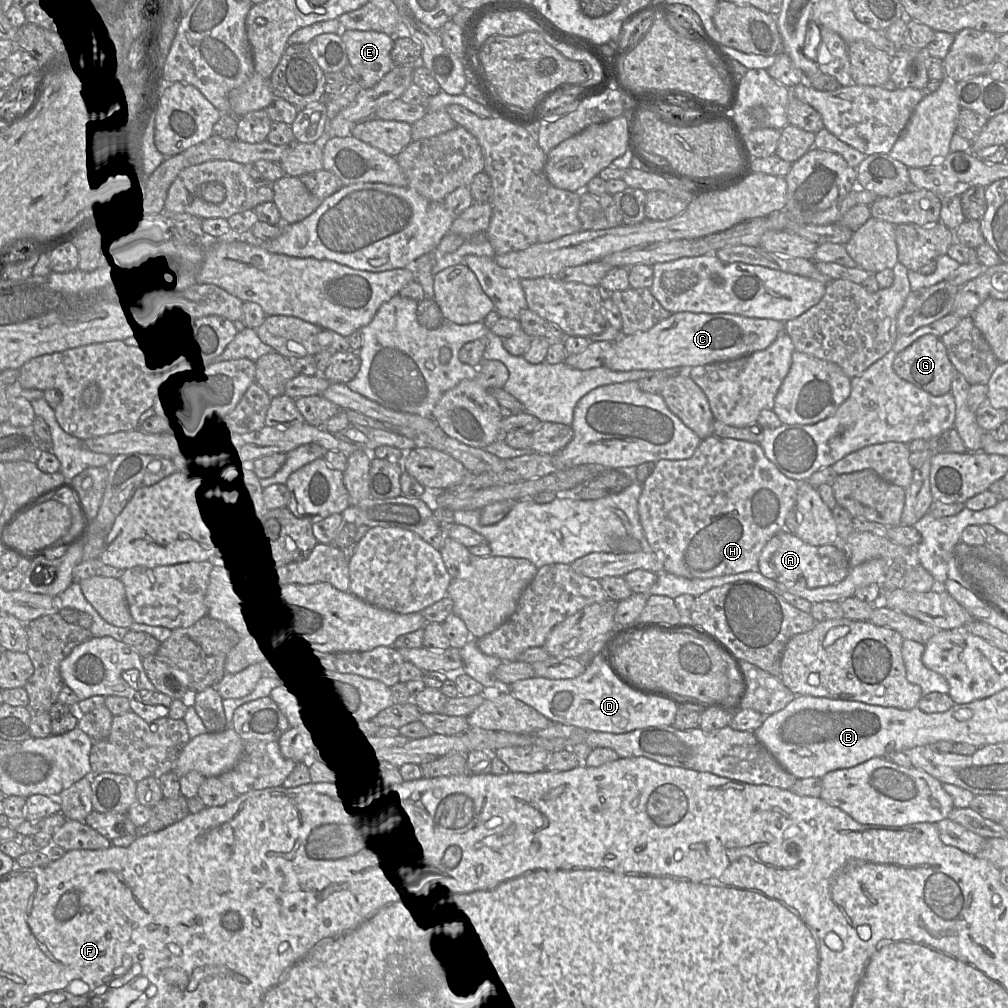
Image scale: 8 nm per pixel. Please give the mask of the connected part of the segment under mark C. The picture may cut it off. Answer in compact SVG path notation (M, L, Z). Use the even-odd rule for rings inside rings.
M677 312L643 332L622 336L613 343L604 366L614 371L693 368L735 360L769 347L785 332L785 322L729 313Z

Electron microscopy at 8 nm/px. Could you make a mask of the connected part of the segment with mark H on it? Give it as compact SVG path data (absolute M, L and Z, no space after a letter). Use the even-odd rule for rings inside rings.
M711 435L701 441L694 454L684 460L659 460L650 476L645 480L638 501L640 523L644 530L646 545L651 548L663 563L663 571L689 579L706 579L757 570L760 553L767 542L785 530L785 519L789 511L795 509L798 482L782 474L765 456L758 443L744 440L720 438Z

